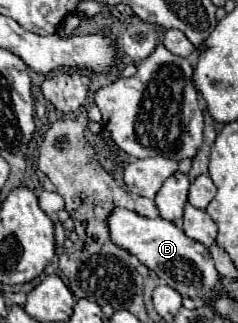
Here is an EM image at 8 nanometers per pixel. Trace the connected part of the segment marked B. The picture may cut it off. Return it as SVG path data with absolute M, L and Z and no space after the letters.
M113 209L109 215L109 231L115 245L131 251L143 265L155 271L169 287L179 291L183 297L209 301L209 293L215 293L215 285L221 283L221 275L215 269L213 257L203 243L189 239L167 219L147 219L127 209Z

